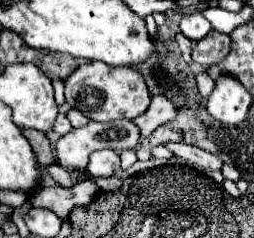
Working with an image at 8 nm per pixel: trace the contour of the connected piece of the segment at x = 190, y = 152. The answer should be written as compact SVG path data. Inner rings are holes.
M167 144L167 148L179 156L181 160L185 160L191 168L199 170L199 172L205 172L205 170L217 170L223 166L223 162L211 154L211 152L205 152L197 146L187 146L187 144Z

